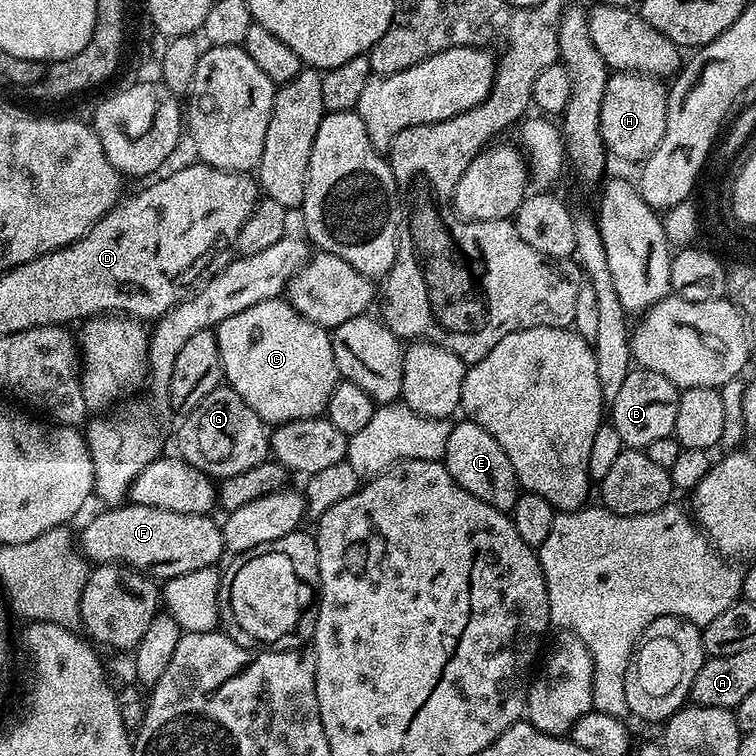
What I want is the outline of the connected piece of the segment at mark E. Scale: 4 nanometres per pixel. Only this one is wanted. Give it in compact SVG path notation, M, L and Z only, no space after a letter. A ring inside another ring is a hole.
M467 418L461 421L461 424L456 422L452 425L442 463L447 466L454 482L462 486L462 490L474 494L474 498L486 502L486 506L494 506L494 510L511 513L522 494L522 489L514 474L514 466L510 466L510 458L506 458L502 446L498 446L498 441L491 434L486 434L482 426Z

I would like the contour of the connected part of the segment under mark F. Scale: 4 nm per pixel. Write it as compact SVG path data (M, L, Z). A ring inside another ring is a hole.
M131 502L100 511L104 512L98 513L78 536L83 555L93 565L127 564L137 572L167 582L175 576L219 565L220 555L225 555L221 525L217 521L215 524L211 515L174 514Z

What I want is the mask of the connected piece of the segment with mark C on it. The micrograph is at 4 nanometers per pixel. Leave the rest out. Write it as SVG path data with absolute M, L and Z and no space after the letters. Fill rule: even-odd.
M287 299L258 302L226 318L216 325L214 331L227 387L233 388L238 398L242 398L242 402L246 402L246 406L250 406L250 410L254 410L265 425L277 426L325 415L330 394L338 383L332 337L314 322L302 318L302 314L295 312Z

